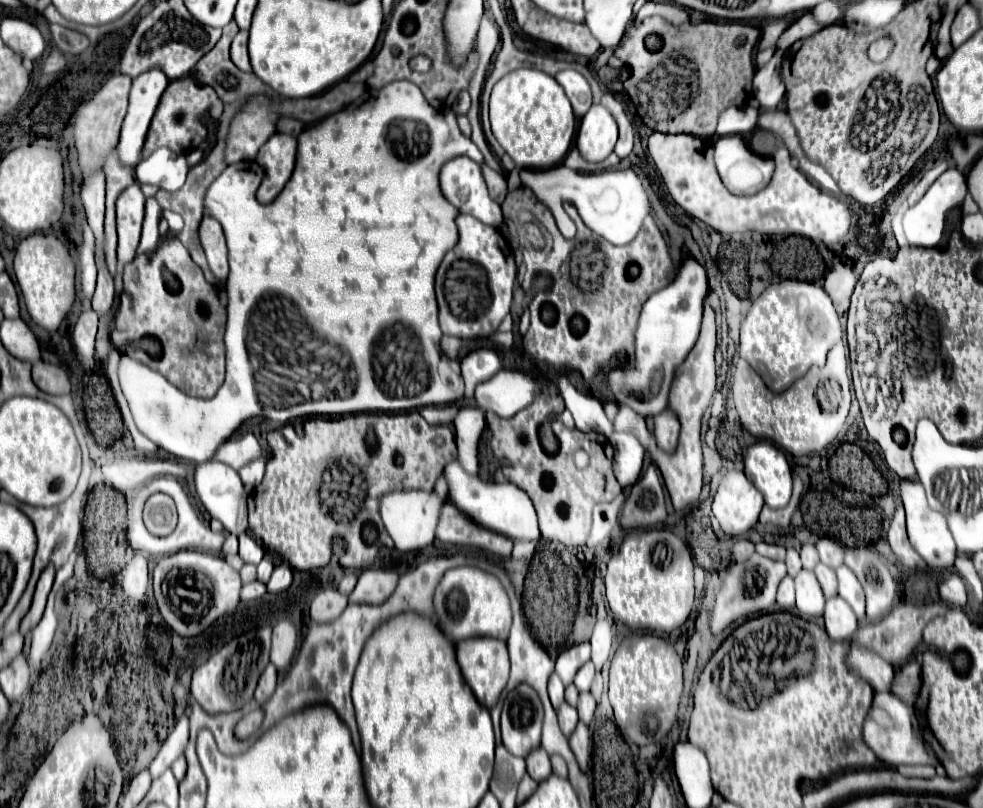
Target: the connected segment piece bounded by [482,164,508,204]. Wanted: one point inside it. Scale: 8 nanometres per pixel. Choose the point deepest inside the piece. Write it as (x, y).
(497, 185)

